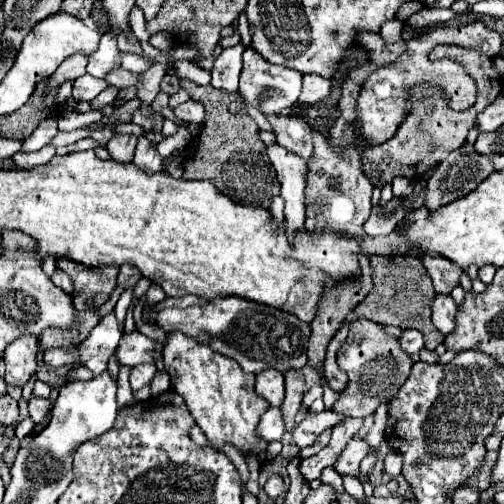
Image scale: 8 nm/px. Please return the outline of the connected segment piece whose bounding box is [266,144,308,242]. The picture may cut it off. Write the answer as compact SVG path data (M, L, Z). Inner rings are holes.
M274 144L266 148L266 154L278 174L280 180L280 196L284 198L284 214L286 214L286 236L294 242L296 234L304 230L306 222L306 204L304 204L304 190L308 184L308 166L290 150Z

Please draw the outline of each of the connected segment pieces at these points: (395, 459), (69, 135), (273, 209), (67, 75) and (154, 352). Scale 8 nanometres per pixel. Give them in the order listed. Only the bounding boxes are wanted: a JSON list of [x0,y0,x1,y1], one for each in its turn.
[[384,452,402,476],[50,130,90,148],[270,196,284,224],[50,52,88,88],[116,330,164,366]]

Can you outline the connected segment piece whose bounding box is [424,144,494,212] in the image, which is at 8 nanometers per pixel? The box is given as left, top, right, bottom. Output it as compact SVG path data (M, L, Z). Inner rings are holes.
M472 144L460 146L444 162L440 162L428 178L424 208L434 212L440 206L470 194L492 172L492 162L480 158L480 154L472 150Z

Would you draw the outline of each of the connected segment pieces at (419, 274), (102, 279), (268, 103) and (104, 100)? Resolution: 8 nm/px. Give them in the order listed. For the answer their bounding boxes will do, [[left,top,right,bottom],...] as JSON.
[[352,254,444,350],[56,258,118,310],[240,48,302,114],[92,86,120,110]]

